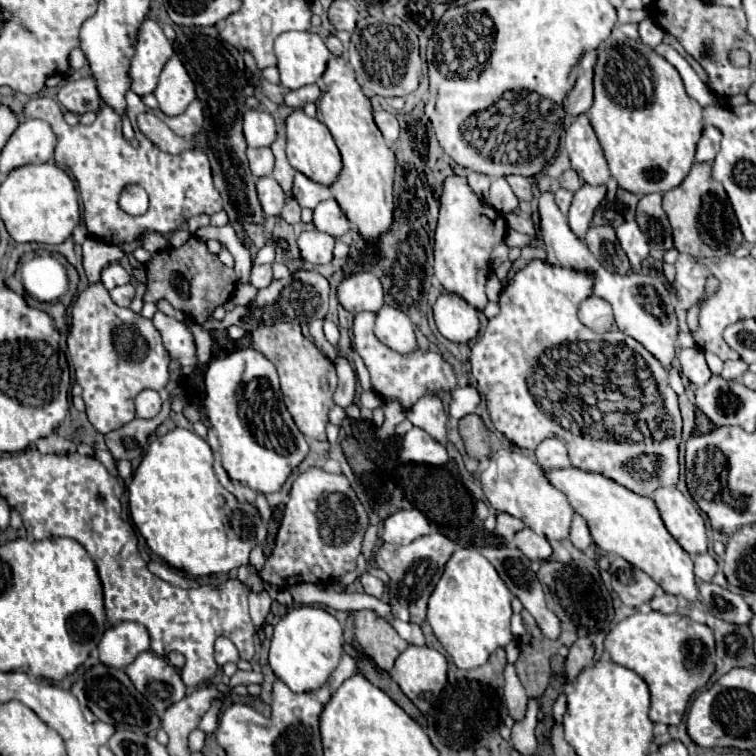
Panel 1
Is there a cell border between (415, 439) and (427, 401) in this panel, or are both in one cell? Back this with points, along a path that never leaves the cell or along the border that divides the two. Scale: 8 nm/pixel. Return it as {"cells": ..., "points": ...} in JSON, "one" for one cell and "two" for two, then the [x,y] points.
{"cells":"two","points":[[414,426],[420,427],[422,430],[427,431],[427,433],[429,433],[431,437],[434,437],[438,442],[446,444]]}

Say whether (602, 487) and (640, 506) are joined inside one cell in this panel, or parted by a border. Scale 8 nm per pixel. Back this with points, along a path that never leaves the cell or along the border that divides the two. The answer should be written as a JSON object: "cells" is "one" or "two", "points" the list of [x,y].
{"cells":"one","points":[[606,496]]}

